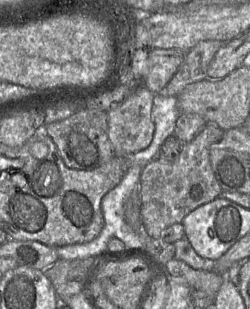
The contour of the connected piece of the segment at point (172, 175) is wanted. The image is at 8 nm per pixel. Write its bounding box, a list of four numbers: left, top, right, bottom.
[139,123,224,238]

